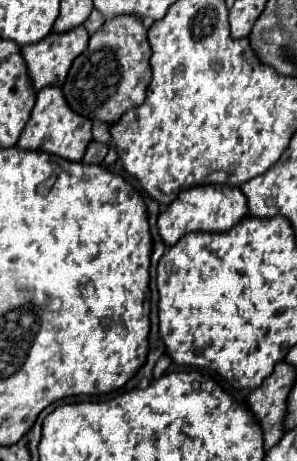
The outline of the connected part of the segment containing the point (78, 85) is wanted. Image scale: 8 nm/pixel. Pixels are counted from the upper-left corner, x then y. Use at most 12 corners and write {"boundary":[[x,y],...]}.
{"boundary":[[108,18],[62,86],[70,108],[114,124],[144,102],[148,28]]}

